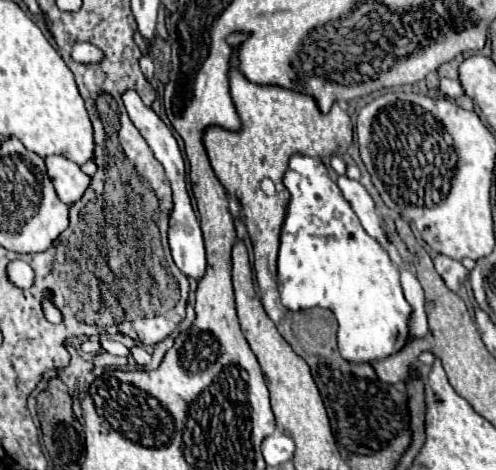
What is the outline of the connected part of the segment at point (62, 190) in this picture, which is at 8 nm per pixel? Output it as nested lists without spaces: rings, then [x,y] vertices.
[[[46,156],[46,174],[54,182],[58,198],[66,204],[74,204],[82,198],[90,186],[90,176],[86,176],[78,164],[70,162],[64,156]]]

